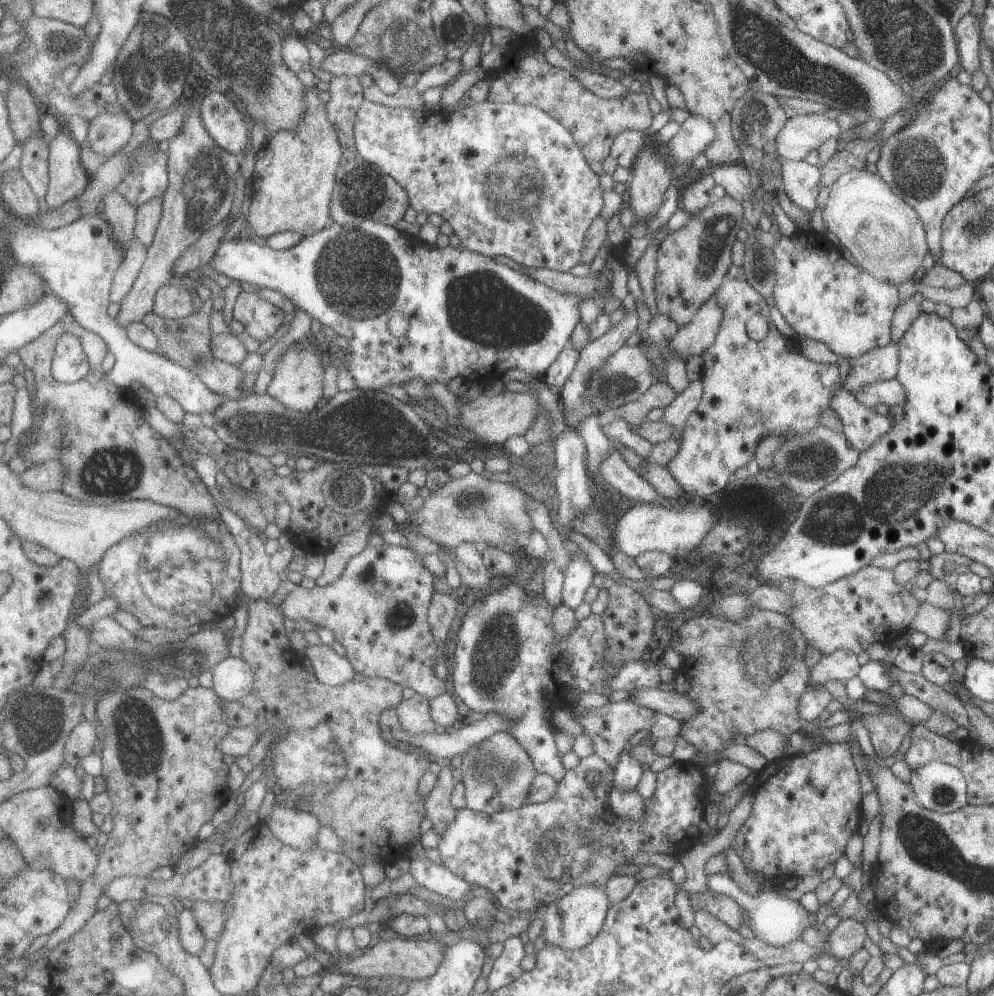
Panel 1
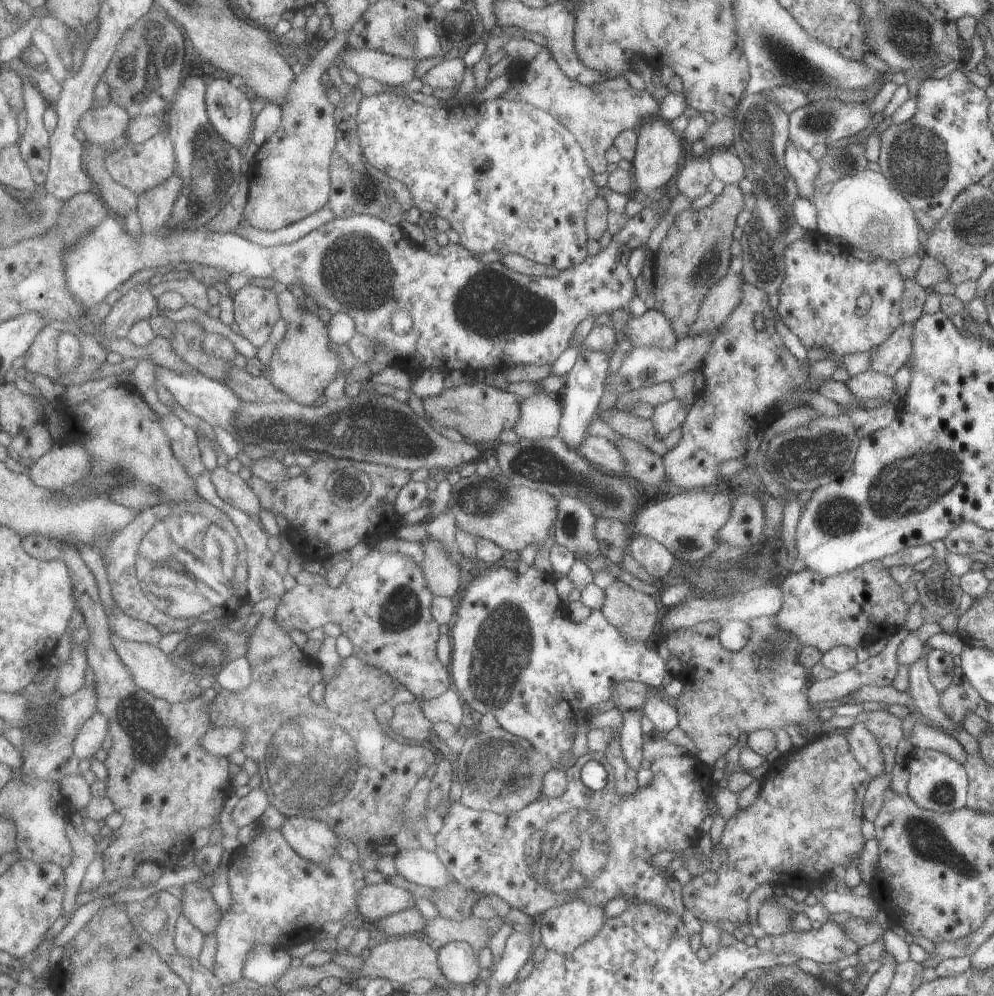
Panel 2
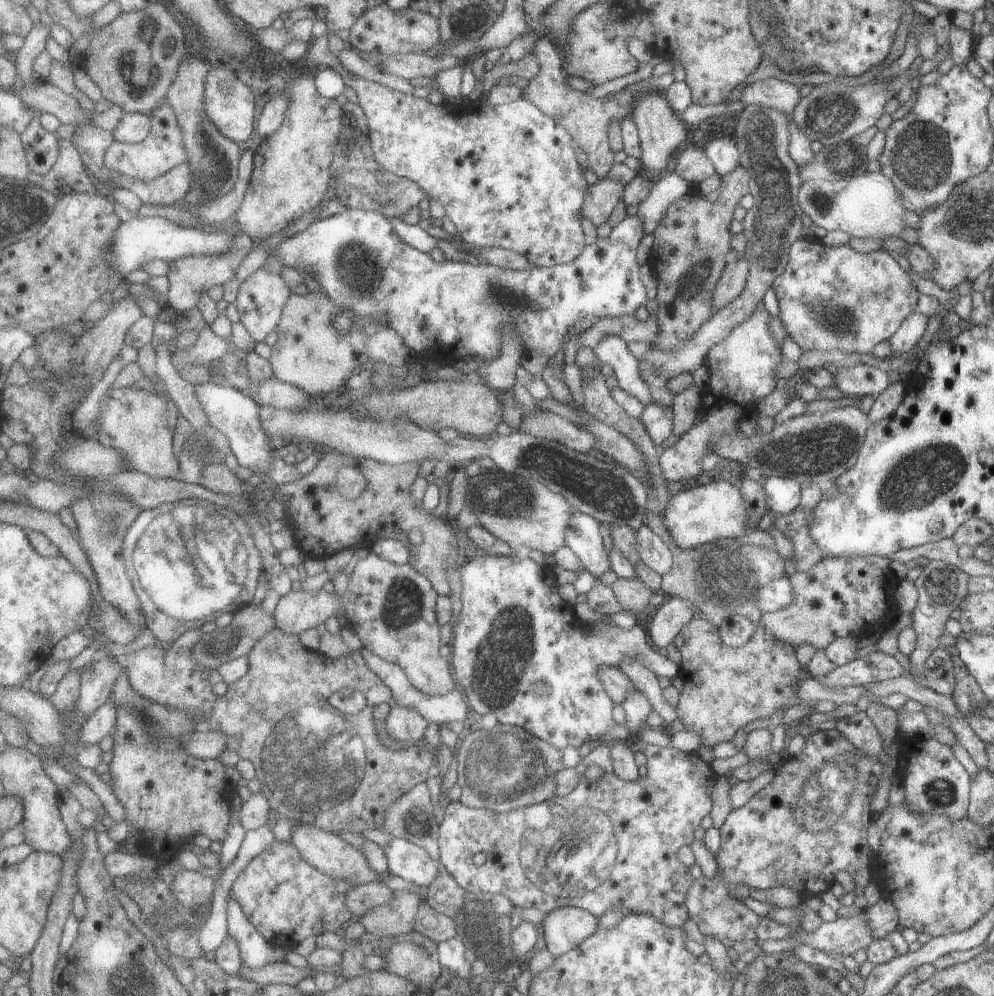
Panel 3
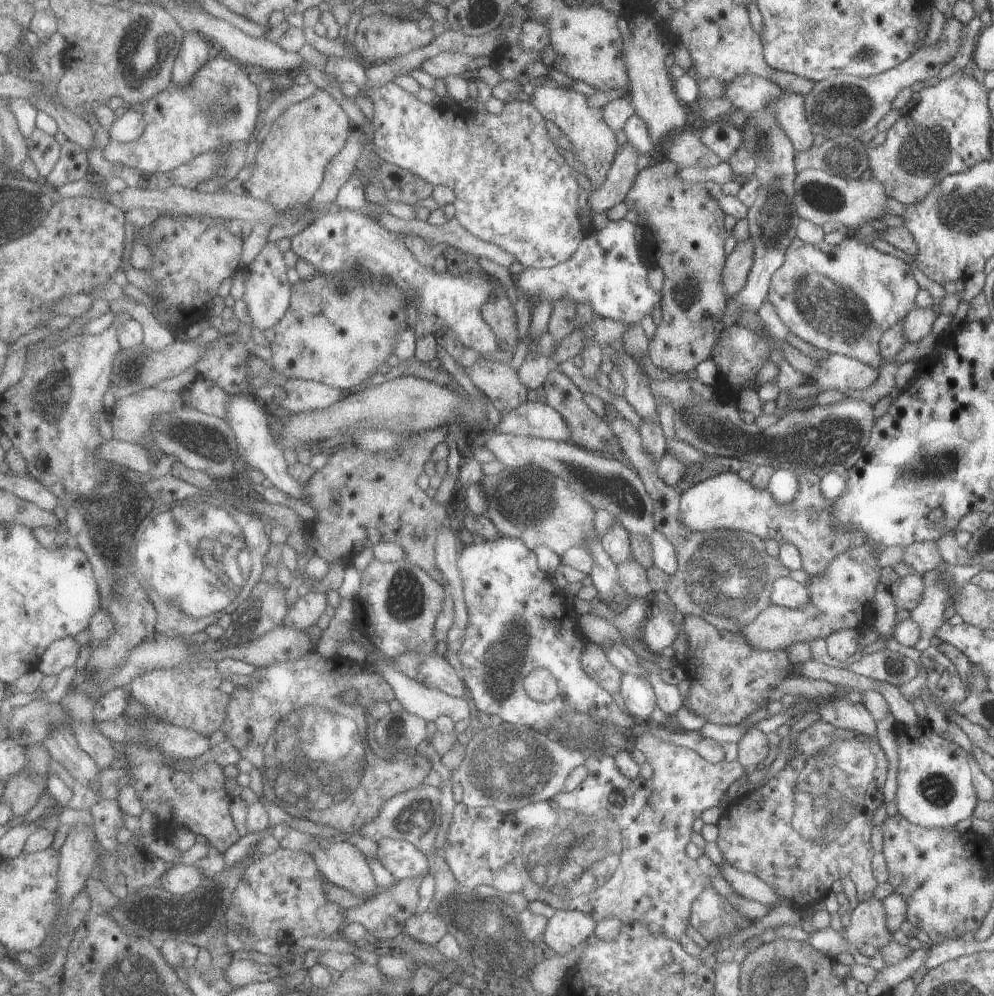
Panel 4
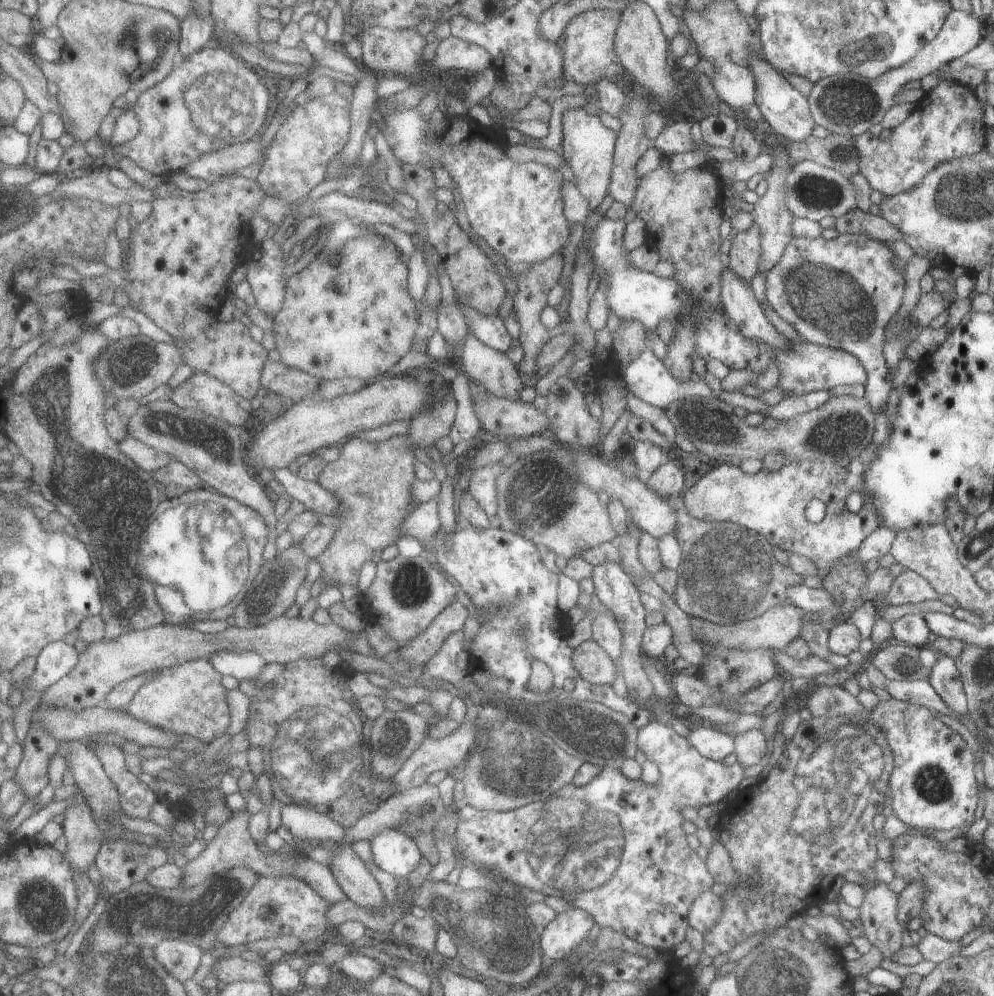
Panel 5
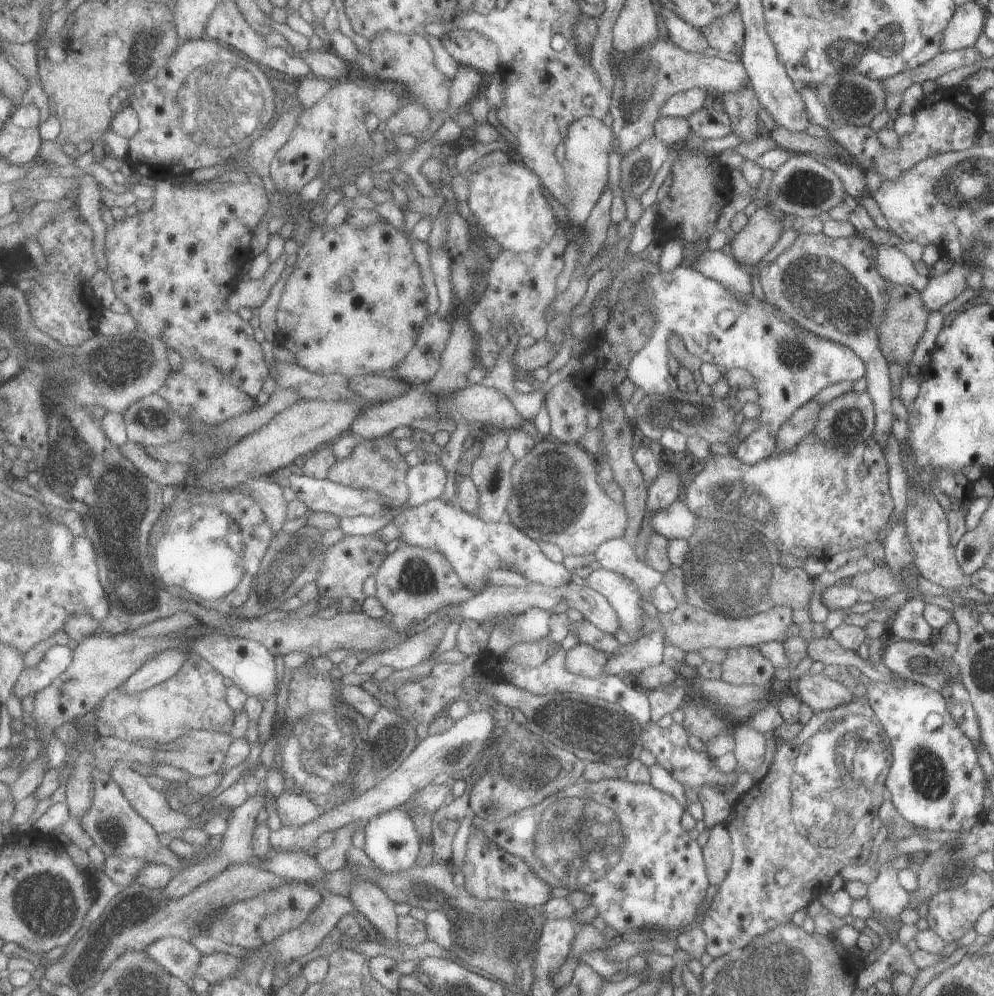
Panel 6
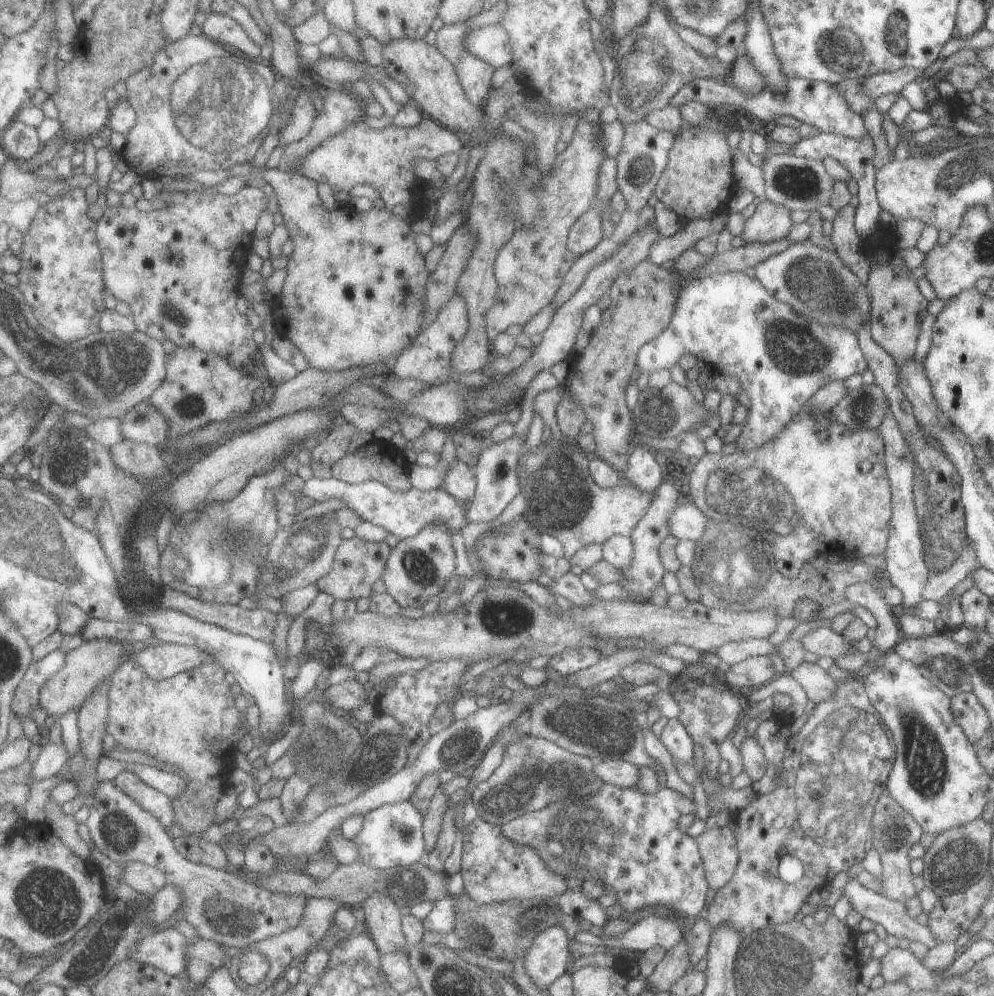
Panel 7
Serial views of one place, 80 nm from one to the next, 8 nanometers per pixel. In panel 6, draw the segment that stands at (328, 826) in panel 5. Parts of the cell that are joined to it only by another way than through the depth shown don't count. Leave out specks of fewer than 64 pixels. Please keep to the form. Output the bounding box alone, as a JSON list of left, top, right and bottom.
[276,791,325,828]

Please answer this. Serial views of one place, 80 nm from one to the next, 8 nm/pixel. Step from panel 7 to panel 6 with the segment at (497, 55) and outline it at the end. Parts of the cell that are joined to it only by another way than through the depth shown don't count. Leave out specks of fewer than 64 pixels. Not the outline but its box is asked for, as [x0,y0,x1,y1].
[441,30,499,77]

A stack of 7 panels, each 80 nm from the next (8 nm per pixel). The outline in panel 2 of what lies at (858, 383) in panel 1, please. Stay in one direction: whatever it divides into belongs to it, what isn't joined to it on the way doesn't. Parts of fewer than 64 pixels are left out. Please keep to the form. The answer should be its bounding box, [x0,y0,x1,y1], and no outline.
[868,323,914,377]

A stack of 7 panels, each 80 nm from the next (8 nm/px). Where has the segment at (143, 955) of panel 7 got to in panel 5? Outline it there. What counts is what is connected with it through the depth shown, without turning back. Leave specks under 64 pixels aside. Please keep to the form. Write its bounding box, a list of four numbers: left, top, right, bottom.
[155,937,204,980]

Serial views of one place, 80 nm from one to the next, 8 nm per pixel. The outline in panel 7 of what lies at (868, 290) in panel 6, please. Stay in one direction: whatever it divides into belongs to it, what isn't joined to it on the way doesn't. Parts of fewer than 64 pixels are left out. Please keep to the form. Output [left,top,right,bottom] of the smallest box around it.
[754,238,937,639]

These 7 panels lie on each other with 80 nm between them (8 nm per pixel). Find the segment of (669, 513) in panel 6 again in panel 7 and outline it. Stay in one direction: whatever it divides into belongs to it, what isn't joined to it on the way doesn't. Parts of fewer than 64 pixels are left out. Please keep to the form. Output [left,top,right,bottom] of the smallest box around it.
[669,500,708,542]

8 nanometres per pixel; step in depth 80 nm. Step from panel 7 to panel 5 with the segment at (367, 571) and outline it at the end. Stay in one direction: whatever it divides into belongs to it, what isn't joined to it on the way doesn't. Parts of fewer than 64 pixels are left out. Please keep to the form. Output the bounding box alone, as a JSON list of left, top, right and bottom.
[315,383,457,588]

